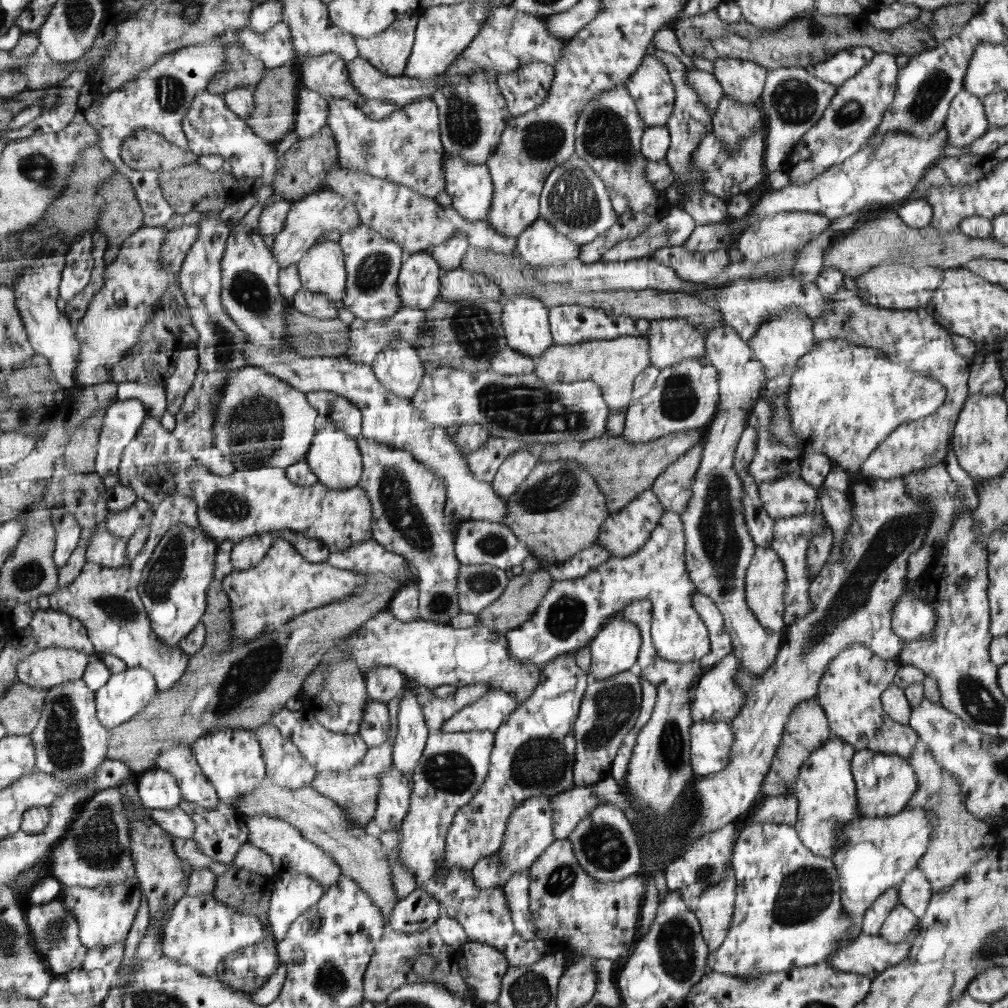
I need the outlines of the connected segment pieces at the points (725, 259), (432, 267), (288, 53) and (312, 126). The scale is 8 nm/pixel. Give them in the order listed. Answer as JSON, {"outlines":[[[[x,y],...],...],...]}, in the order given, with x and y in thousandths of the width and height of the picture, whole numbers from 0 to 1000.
{"outlines":[[[[678,243],[659,244],[648,249],[645,256],[667,265],[675,276],[687,281],[700,281],[723,264],[723,251],[719,247],[698,254]]],[[[424,250],[408,251],[399,260],[394,283],[399,304],[424,308],[438,297],[438,268]]],[[[276,22],[262,34],[251,32],[246,27],[239,27],[236,32],[236,43],[251,54],[258,57],[263,67],[274,67],[282,64],[293,64],[298,55],[291,44],[286,24]]],[[[300,86],[296,91],[296,117],[293,131],[306,137],[321,127],[326,117],[326,100],[318,92]]]]}

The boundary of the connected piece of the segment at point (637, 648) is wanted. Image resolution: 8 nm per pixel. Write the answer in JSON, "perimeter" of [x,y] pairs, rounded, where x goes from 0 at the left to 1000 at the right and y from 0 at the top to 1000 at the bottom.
{"perimeter":[[[605,615],[585,637],[588,649],[585,674],[599,675],[631,664],[637,641],[636,624],[625,615]]]}

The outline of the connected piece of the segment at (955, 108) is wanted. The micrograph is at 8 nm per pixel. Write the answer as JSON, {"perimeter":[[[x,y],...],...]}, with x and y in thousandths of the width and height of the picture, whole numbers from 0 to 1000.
{"perimeter":[[[953,87],[944,98],[938,126],[940,130],[938,147],[961,144],[972,137],[981,126],[973,98]]]}

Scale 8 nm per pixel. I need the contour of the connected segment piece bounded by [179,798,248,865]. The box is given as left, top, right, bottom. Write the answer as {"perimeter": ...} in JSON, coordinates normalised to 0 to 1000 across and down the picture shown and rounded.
{"perimeter":[[[183,792],[178,801],[190,811],[193,817],[193,826],[190,832],[196,843],[200,843],[200,848],[221,857],[230,857],[239,840],[245,837],[245,810],[235,806],[226,798],[218,797],[212,804],[205,804],[201,800],[193,800]]]}

